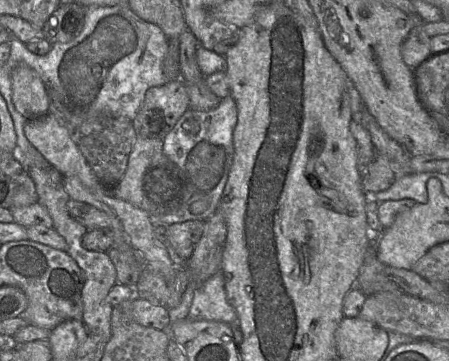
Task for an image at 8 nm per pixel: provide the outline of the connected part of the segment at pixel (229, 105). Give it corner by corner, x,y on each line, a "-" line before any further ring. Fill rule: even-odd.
231,96
220,99
219,104
209,111
188,108
163,140
164,154
183,172
187,193
186,200
173,213
154,216
156,224
172,225
189,220
207,221
217,210
225,188
234,157
233,131
237,123
237,106

